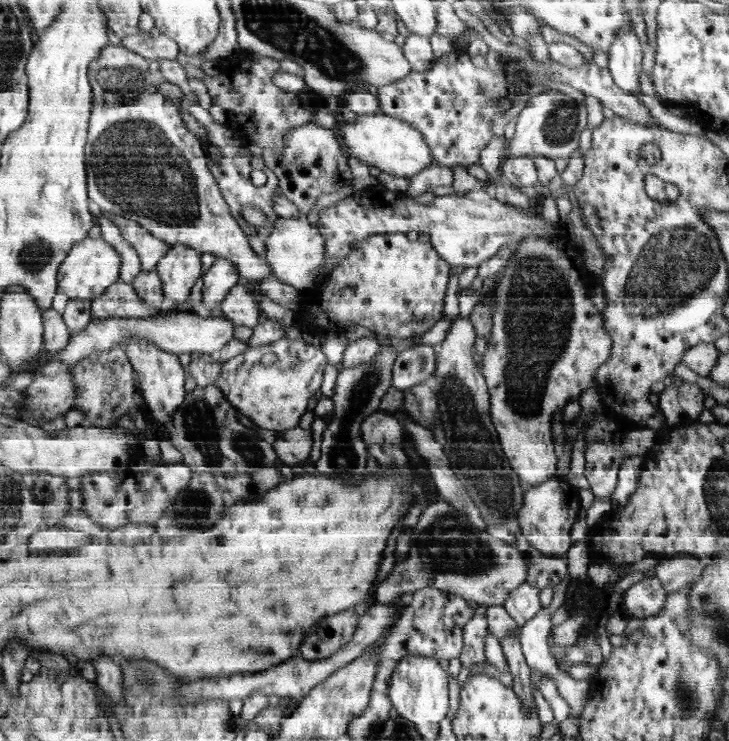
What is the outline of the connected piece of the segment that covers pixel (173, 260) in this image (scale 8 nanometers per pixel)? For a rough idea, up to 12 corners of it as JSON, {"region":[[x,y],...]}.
{"region":[[175,246],[157,266],[173,312],[189,310],[203,254]]}

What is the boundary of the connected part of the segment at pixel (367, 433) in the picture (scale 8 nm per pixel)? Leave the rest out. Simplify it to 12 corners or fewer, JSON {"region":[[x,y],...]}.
{"region":[[379,410],[363,426],[363,442],[399,446],[403,428]]}

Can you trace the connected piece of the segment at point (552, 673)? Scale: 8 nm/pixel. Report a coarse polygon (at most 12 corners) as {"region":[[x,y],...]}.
{"region":[[553,610],[521,628],[529,666],[555,682],[571,712],[587,702],[589,680],[571,684],[551,652]]}

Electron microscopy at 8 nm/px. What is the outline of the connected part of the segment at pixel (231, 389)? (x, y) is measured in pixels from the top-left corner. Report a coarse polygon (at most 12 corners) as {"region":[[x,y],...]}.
{"region":[[281,338],[223,364],[217,388],[257,428],[301,426],[329,372]]}

